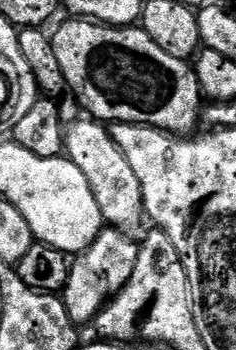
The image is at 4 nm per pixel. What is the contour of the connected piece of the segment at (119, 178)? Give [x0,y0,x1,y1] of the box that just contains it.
[66,120,145,231]

